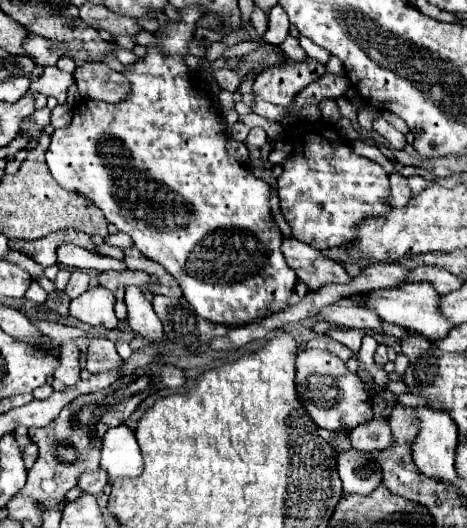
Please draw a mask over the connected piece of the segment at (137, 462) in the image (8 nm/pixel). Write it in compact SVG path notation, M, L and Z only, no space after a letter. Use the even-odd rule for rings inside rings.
M120 424L106 432L102 439L100 468L108 474L108 482L138 478L142 472L142 456L134 430Z

